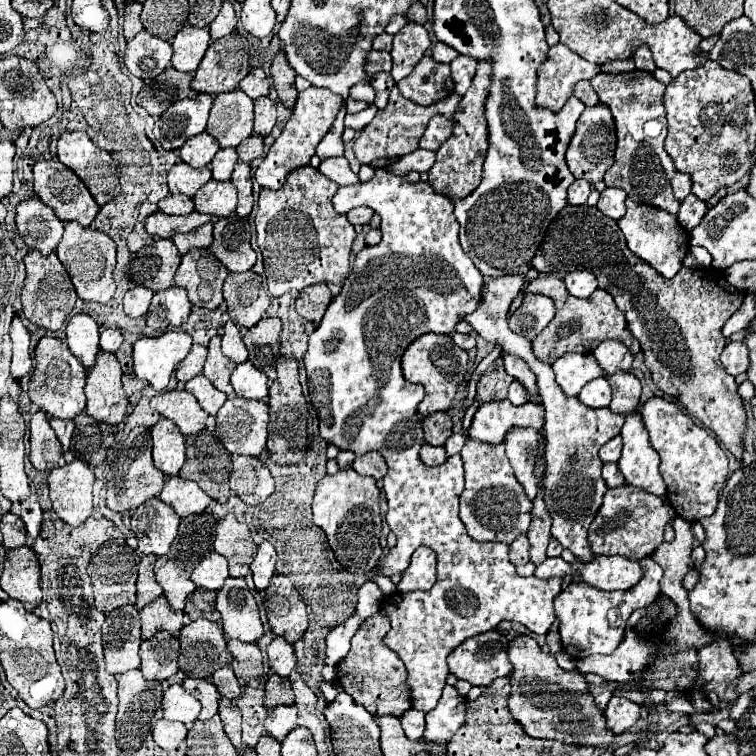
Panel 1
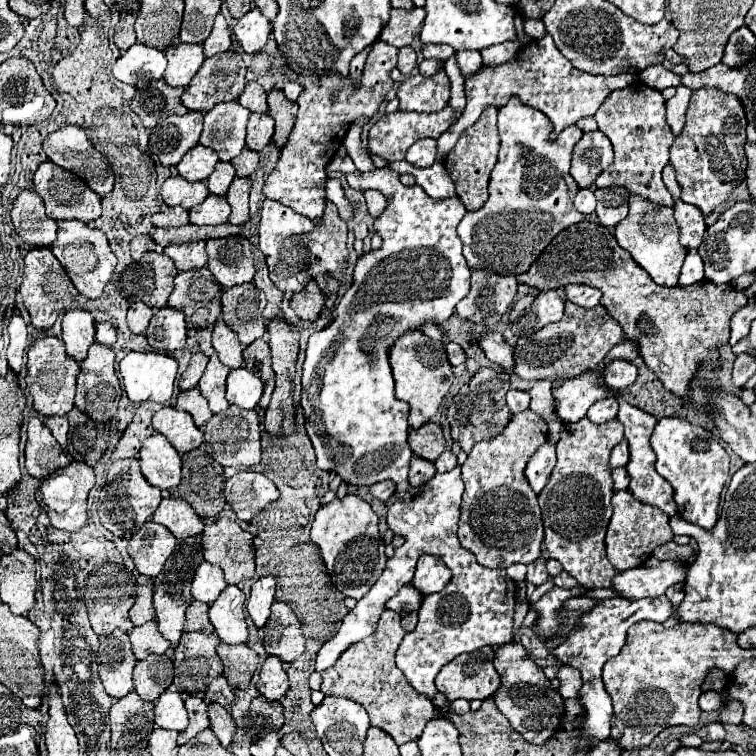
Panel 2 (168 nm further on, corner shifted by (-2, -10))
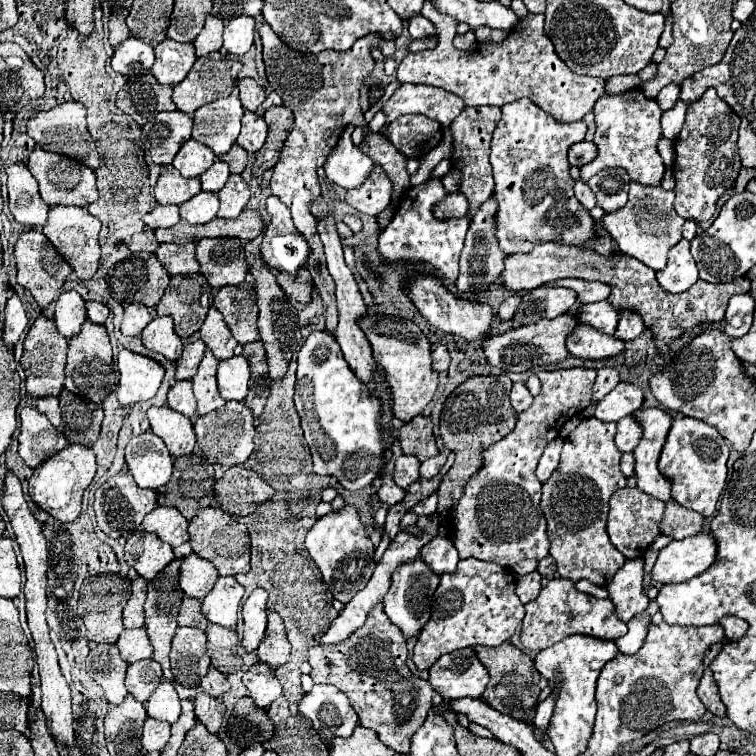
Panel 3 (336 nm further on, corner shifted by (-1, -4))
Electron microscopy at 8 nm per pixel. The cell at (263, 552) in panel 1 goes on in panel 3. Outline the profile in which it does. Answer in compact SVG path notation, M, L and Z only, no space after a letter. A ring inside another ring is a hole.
M257 588L247 602L243 604L241 610L243 616L243 636L241 636L241 646L247 652L253 652L259 648L263 634L265 634L265 624L267 624L267 592Z

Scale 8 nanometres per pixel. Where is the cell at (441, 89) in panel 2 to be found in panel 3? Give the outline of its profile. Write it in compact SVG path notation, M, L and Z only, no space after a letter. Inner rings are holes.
M401 84L381 110L387 116L385 122L393 122L403 114L423 114L441 122L447 128L461 114L463 108L463 100L443 88L423 84Z

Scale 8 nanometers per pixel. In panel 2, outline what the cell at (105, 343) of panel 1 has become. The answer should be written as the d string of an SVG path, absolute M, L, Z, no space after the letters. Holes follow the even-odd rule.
M100 322L96 326L96 340L100 340L104 346L114 346L114 342L116 342L116 328L110 322Z

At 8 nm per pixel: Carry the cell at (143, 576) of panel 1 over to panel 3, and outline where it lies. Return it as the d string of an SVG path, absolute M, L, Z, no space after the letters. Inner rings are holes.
M135 578L131 582L131 596L123 608L123 624L125 628L141 628L143 626L143 604L145 604L147 582L143 578Z

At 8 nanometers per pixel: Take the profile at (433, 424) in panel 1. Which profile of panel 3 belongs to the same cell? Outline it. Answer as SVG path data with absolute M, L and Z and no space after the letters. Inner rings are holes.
M415 416L413 420L405 422L399 432L397 440L401 444L403 454L417 456L421 462L437 454L435 436L433 436L433 422L429 416Z

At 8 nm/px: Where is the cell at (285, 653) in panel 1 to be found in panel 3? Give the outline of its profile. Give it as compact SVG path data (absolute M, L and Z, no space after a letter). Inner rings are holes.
M263 662L253 664L243 674L243 684L249 690L249 696L253 698L255 706L259 708L267 708L275 698L281 696L281 684L275 678L275 672Z

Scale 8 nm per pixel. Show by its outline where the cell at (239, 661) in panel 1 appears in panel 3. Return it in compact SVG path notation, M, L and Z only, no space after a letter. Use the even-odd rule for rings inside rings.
M209 624L207 634L207 656L211 658L211 666L223 674L231 674L241 668L243 660L239 656L239 638L233 628L223 628L217 624Z

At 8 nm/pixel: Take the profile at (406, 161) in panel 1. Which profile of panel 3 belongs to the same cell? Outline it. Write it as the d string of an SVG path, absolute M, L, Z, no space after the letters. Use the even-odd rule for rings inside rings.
M429 2L423 4L421 14L433 22L439 46L419 54L407 54L397 68L397 78L401 82L431 86L435 80L435 86L461 96L467 106L503 106L519 98L531 98L539 108L561 122L581 120L603 94L605 80L579 76L565 68L543 30L543 14L527 14L521 18L515 28L511 28L507 40L499 44L475 42L469 50L457 50L453 46L457 24L451 16L441 16Z

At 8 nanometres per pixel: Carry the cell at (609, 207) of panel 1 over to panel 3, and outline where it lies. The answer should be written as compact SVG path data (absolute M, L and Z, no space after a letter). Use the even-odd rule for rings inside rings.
M607 168L599 174L595 174L587 182L597 196L597 204L605 212L613 212L625 206L627 202L627 190L629 190L629 176L623 168Z

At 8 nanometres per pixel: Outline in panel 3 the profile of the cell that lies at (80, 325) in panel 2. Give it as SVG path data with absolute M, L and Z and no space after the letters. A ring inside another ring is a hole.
M67 290L67 292L59 294L59 298L55 300L53 320L57 324L57 330L65 338L73 338L79 332L81 324L87 320L85 300L75 290Z

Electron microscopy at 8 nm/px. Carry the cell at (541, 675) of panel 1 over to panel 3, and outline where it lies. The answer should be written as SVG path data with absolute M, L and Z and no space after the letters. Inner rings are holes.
M511 642L507 644L501 644L501 646L495 646L495 648L487 648L487 646L479 646L475 648L477 652L477 658L479 662L487 668L489 672L489 684L483 692L483 700L499 710L501 714L507 714L507 716L513 716L517 720L523 720L523 722L529 722L533 720L535 716L535 700L539 696L539 672L535 672L535 666L533 666L533 660L523 654L519 648L515 648Z

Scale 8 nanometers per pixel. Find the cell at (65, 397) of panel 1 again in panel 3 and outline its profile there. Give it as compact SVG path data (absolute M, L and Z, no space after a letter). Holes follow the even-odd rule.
M39 316L31 330L25 336L23 342L23 356L21 356L21 368L25 370L25 386L27 394L35 398L43 396L59 396L63 390L63 378L65 378L65 356L67 356L67 338L57 332L57 326L53 320Z

